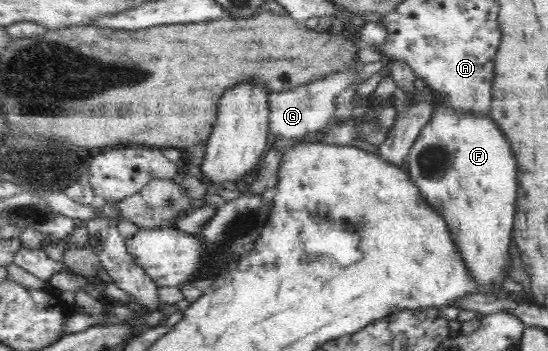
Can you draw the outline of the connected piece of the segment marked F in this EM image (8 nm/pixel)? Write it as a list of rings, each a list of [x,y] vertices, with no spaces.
[[[437,106],[431,120],[421,129],[406,158],[407,171],[411,182],[419,188],[423,200],[429,207],[435,208],[445,218],[451,239],[459,249],[459,258],[467,267],[476,286],[501,284],[503,274],[509,266],[509,240],[512,238],[514,216],[516,213],[517,179],[516,161],[511,151],[511,143],[499,125],[491,118],[465,114],[465,111]]]

